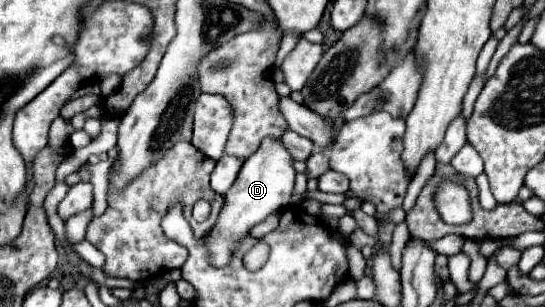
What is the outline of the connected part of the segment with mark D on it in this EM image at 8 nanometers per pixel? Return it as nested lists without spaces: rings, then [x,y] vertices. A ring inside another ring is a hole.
[[[265,138],[259,150],[249,156],[235,180],[235,184],[225,192],[225,206],[219,214],[217,224],[211,230],[207,240],[207,248],[211,252],[213,266],[225,266],[229,262],[229,252],[237,248],[237,242],[261,220],[265,220],[271,212],[283,210],[291,202],[291,194],[295,188],[295,168],[293,156],[285,148],[281,138]]]

